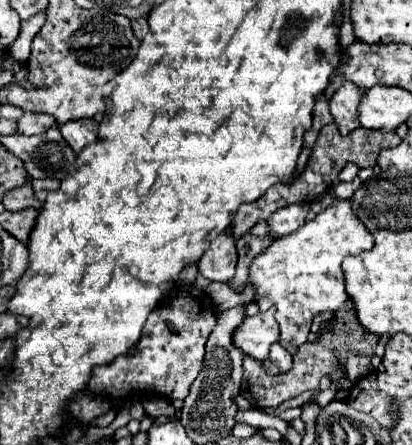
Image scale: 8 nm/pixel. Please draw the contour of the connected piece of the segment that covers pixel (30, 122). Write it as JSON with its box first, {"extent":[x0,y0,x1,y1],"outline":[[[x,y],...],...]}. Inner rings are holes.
{"extent":[18,113,56,135],"outline":[[[24,113],[18,121],[18,133],[20,135],[40,135],[46,133],[52,125],[56,125],[56,119],[52,115],[44,115],[44,113]]]}

